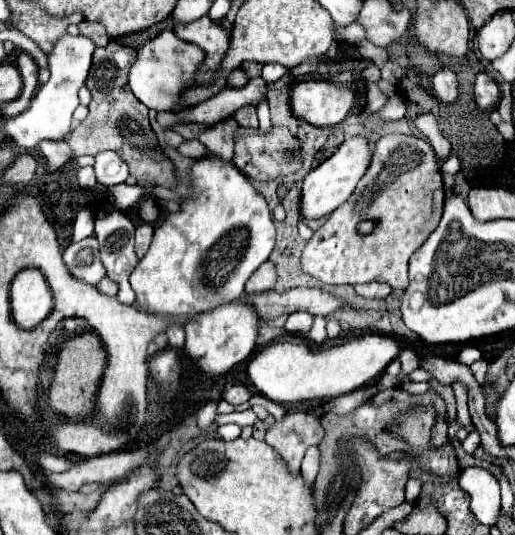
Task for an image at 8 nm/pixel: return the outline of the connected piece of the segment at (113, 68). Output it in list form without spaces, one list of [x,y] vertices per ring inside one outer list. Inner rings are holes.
[[[110,41],[106,47],[98,47],[94,51],[92,69],[86,81],[86,87],[92,93],[92,101],[88,105],[88,117],[72,131],[68,137],[70,147],[76,155],[96,155],[98,151],[116,151],[126,165],[130,167],[130,175],[138,179],[138,185],[160,185],[172,189],[176,185],[174,167],[170,159],[160,151],[154,131],[148,123],[148,107],[142,107],[138,99],[134,99],[126,75],[130,69],[130,63],[134,63],[136,51],[130,47],[124,47],[116,41]]]

